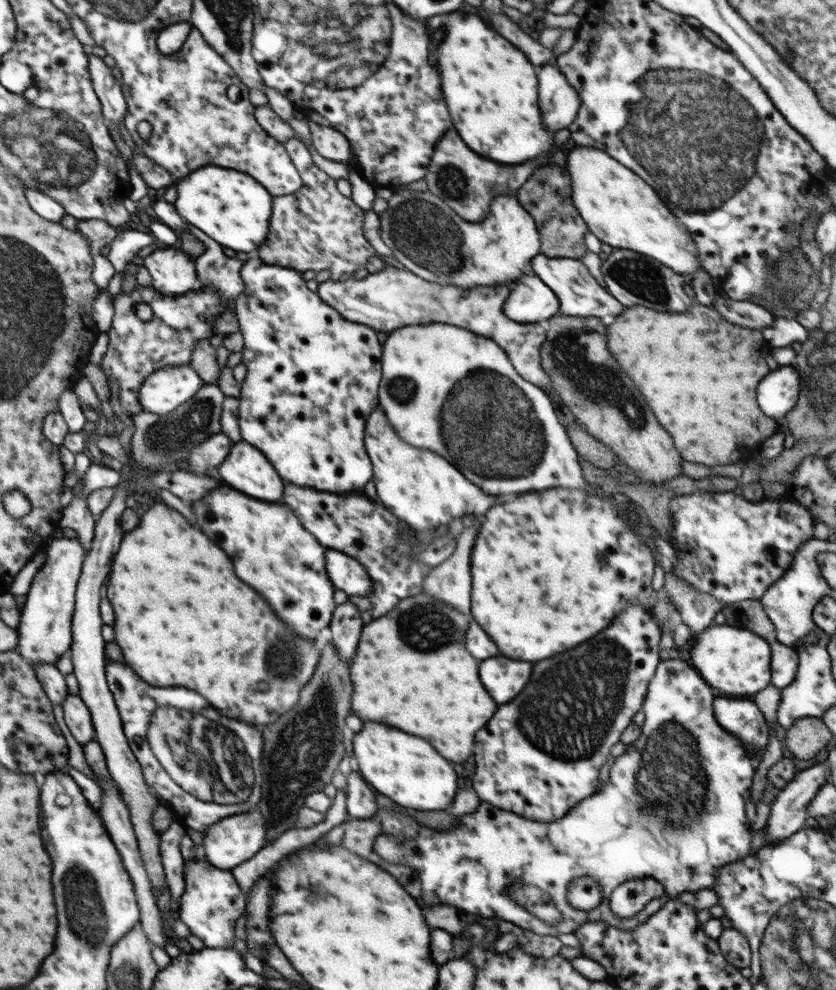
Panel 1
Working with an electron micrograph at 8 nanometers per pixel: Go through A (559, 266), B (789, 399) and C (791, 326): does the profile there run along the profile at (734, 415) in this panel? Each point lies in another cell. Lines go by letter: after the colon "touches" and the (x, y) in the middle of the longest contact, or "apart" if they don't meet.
A: touches (616, 316)
B: touches (758, 403)
C: touches (765, 338)

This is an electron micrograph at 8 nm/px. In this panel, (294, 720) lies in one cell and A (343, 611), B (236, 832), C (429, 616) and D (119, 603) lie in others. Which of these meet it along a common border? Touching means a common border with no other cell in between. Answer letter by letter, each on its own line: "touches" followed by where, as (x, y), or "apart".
A: touches (338, 653)
B: touches (265, 825)
C: touches (351, 683)
D: touches (298, 695)

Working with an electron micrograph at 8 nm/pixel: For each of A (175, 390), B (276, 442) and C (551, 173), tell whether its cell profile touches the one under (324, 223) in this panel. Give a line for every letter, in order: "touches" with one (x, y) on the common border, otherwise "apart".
A: apart
B: touches (276, 264)
C: apart

